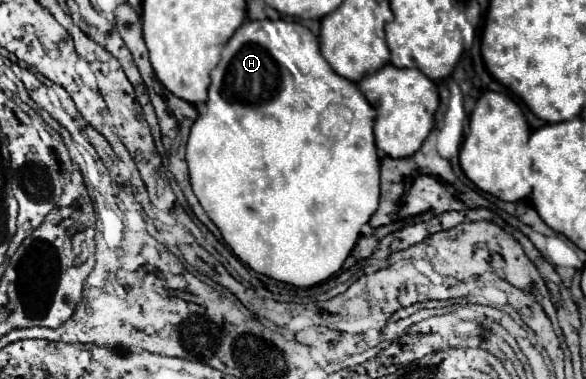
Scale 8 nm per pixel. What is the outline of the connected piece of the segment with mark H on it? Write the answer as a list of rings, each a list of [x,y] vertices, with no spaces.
[[[245,21],[229,43],[223,47],[223,59],[211,71],[211,87],[209,101],[205,103],[203,113],[191,127],[191,135],[187,141],[187,165],[191,175],[191,187],[203,205],[209,219],[221,231],[225,243],[233,249],[233,253],[249,265],[253,271],[263,273],[275,281],[291,283],[297,287],[313,287],[331,275],[335,275],[347,255],[351,253],[355,241],[359,239],[361,225],[369,221],[379,205],[379,155],[373,139],[373,119],[375,109],[365,101],[365,95],[357,89],[357,85],[329,67],[329,63],[321,57],[317,37],[295,21]]]

